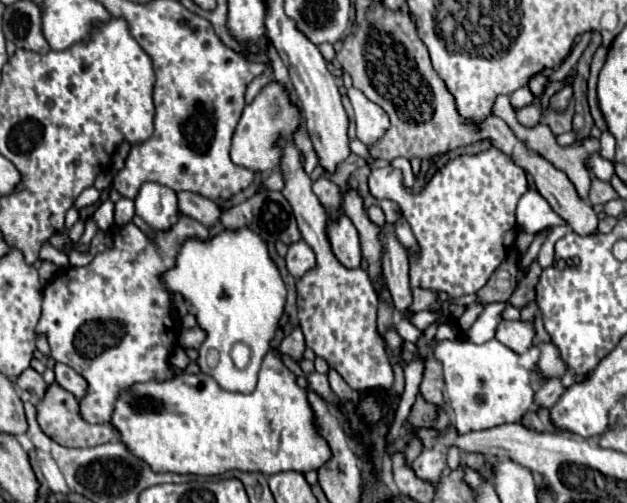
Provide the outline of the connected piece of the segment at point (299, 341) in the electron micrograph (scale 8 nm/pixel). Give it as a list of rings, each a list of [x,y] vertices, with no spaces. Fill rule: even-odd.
[[[294,328],[282,342],[280,342],[280,354],[288,354],[292,356],[296,362],[304,356],[304,348],[306,348],[306,342],[304,342],[304,334],[300,328]]]

